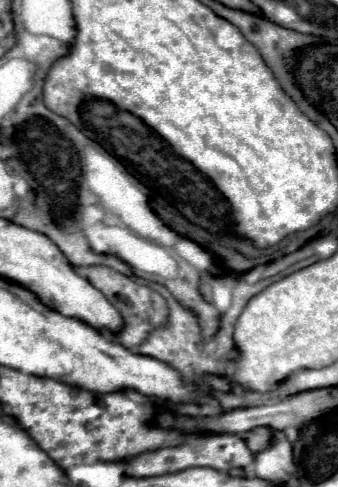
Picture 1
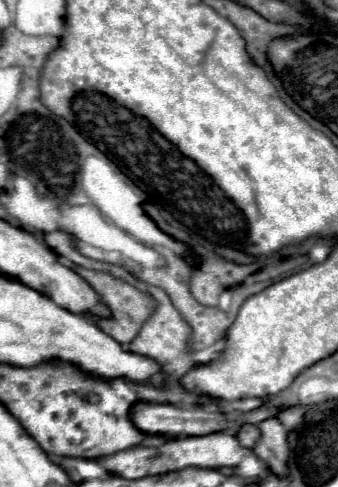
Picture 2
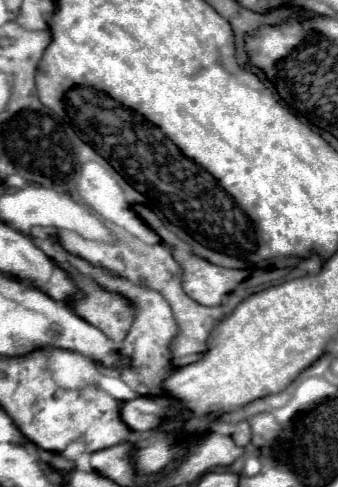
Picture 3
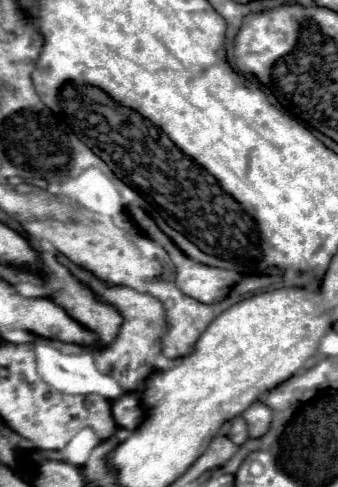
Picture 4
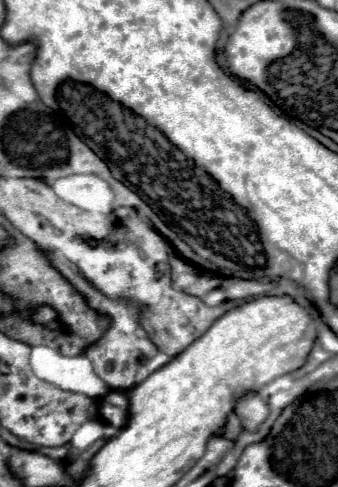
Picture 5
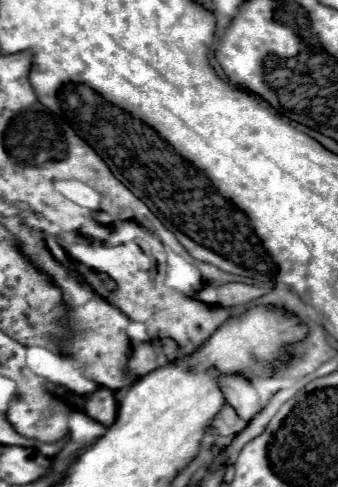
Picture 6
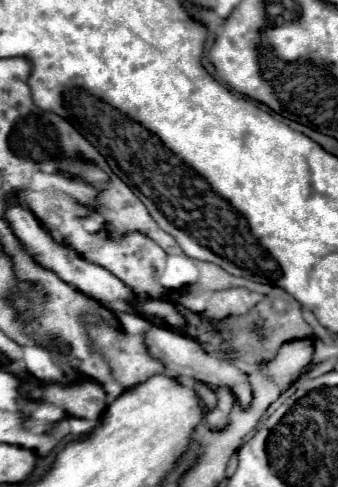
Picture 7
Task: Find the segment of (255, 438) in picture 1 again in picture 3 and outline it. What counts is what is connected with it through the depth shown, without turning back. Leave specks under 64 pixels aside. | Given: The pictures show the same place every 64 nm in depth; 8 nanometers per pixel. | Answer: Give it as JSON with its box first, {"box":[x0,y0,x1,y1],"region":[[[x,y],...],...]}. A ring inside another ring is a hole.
{"box":[232,422,252,446],"region":[[[246,422],[238,424],[236,430],[234,430],[234,434],[232,434],[232,440],[236,440],[236,444],[240,444],[240,446],[248,446],[250,438],[252,438],[252,432],[250,432],[248,424]]]}

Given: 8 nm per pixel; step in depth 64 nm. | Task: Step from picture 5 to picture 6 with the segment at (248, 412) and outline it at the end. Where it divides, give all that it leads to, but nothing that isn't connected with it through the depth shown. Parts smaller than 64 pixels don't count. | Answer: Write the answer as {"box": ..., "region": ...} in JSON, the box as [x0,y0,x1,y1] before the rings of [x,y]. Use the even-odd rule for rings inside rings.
{"box":[216,374,264,422],"region":[[[222,374],[216,384],[244,422],[250,422],[264,408],[254,384],[242,374]]]}

